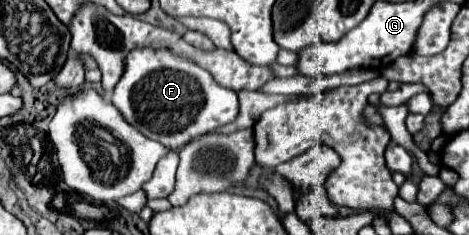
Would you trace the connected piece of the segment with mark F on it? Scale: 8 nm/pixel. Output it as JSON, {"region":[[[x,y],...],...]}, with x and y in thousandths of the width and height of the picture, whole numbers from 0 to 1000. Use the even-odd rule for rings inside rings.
{"region":[[[288,200],[271,226],[262,268],[267,294],[241,379],[237,438],[254,464],[262,506],[275,515],[275,532],[360,634],[360,651],[335,694],[326,753],[305,787],[318,847],[356,838],[373,787],[373,719],[382,685],[373,634],[437,557],[446,566],[493,523],[510,481],[505,396],[471,370],[441,294],[399,243],[373,234],[365,209]]]}

